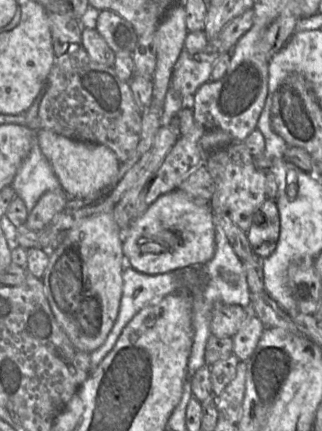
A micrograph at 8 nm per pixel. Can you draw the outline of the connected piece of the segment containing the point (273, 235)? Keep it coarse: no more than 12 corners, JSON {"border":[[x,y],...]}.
{"border":[[275,200],[259,208],[265,220],[252,224],[247,238],[264,259],[277,246],[280,217]]}

